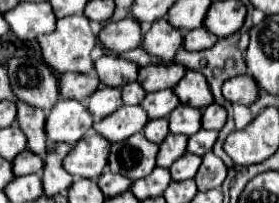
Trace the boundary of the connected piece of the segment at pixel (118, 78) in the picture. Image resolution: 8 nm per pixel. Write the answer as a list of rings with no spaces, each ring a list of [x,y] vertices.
[[[102,55],[96,63],[96,73],[100,77],[100,81],[108,87],[124,87],[130,81],[138,79],[138,65],[118,57],[118,55]]]

